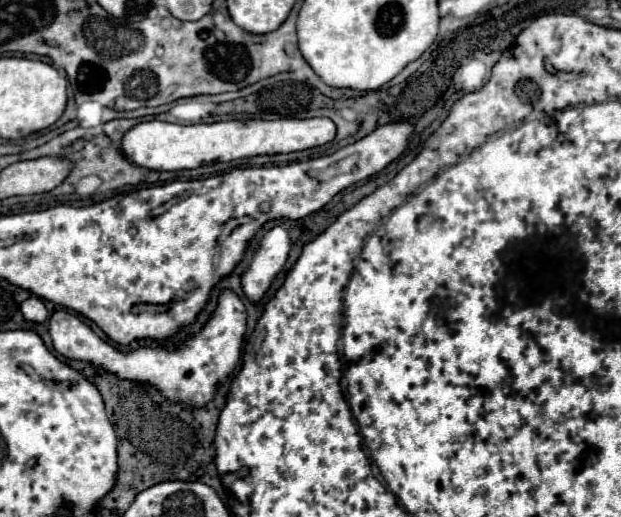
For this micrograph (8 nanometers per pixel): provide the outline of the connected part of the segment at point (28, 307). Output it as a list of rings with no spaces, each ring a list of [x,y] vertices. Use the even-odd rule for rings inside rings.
[[[30,297],[26,299],[22,305],[20,305],[24,317],[28,321],[34,321],[34,323],[44,323],[48,319],[48,311],[46,311],[46,305],[40,297]]]

